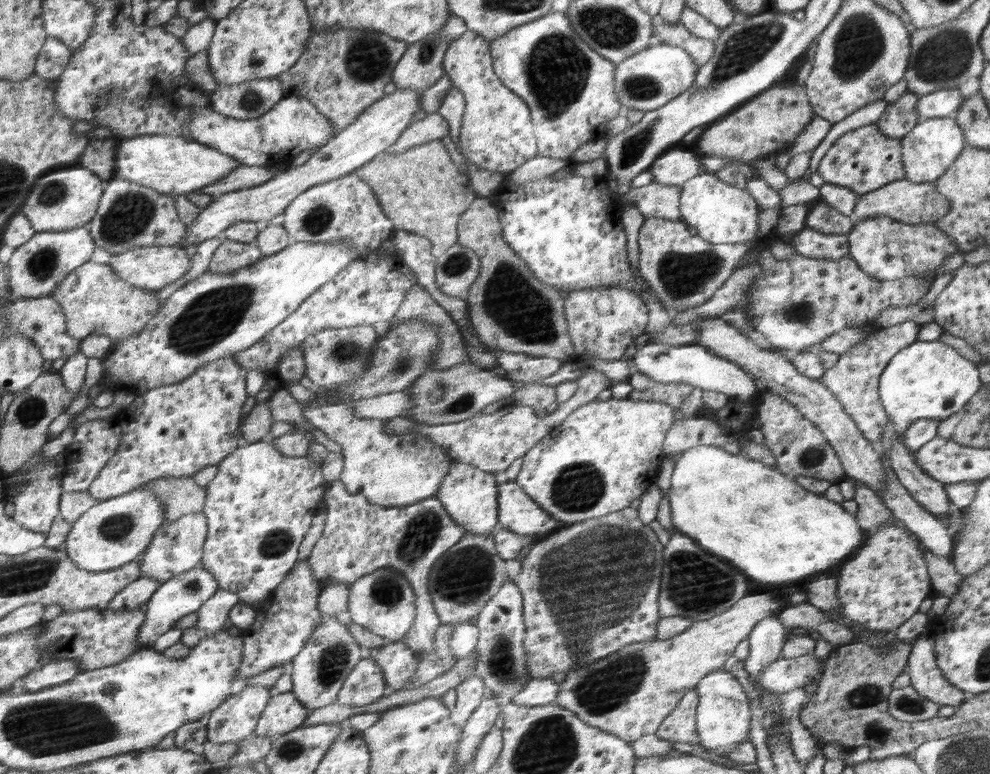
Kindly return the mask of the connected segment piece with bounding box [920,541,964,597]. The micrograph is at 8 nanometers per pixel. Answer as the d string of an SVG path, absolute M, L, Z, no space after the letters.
M921 541L920 549L922 549L923 558L925 558L928 566L930 583L936 592L947 597L954 596L964 577L956 571L951 557L933 556L932 552L926 550L926 546Z

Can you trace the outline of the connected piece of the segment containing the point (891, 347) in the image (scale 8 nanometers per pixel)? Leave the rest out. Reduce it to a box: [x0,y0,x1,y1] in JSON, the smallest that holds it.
[820,321,920,444]

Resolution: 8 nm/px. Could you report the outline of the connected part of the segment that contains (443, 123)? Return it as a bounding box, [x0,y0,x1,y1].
[386,112,450,153]

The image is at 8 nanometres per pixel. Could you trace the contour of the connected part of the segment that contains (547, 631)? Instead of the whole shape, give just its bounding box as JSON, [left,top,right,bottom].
[511,508,664,679]

